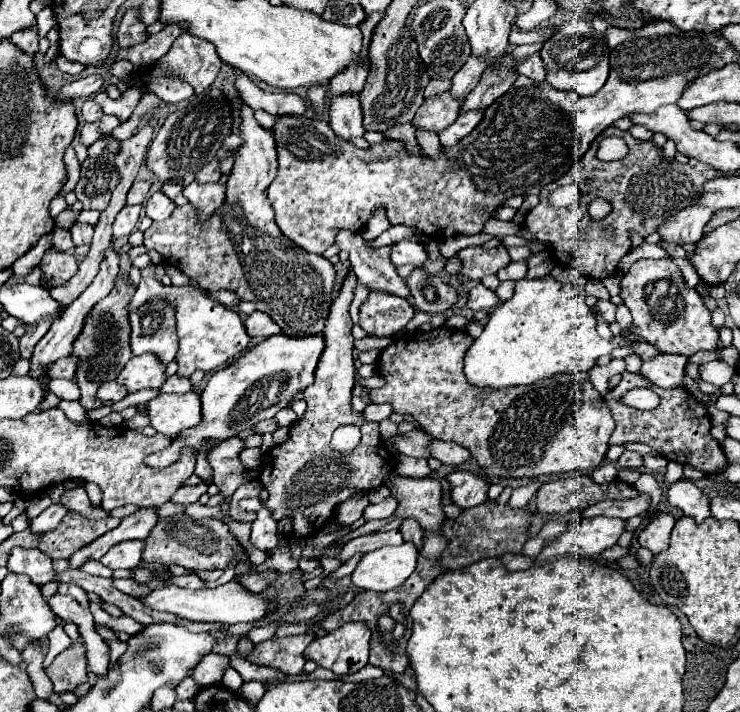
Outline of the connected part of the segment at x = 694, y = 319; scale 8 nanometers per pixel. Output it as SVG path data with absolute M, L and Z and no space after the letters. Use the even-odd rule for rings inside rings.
M666 257L636 261L622 279L622 297L634 317L634 329L628 333L646 339L662 353L694 355L696 351L716 349L718 331L710 323L710 311L704 307L702 297L686 285L674 259ZM658 281L664 281L664 285L660 285L658 295L654 295L654 285Z

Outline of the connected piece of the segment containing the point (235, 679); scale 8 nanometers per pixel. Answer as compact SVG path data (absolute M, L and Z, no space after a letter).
M229 667L223 675L222 685L228 687L228 689L232 689L232 691L238 691L240 687L242 687L242 677L238 675L238 672L231 667Z

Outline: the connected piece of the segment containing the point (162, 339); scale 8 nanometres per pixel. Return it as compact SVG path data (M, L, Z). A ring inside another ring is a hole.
M150 299L144 307L130 313L132 351L134 355L154 353L168 365L178 351L176 311L166 299Z

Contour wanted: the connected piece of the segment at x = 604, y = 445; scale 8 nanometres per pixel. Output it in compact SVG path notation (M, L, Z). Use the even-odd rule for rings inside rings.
M442 325L442 327L436 327L436 329L430 329L430 331L406 331L404 335L400 335L398 339L394 339L388 347L384 347L380 351L380 359L378 359L378 375L384 377L386 385L382 389L372 389L368 393L370 401L372 403L390 403L394 407L394 413L398 415L410 415L426 433L430 433L434 439L440 439L440 441L452 441L452 443L458 443L462 447L466 447L472 457L478 461L478 465L482 467L482 471L490 477L510 477L510 479L520 479L520 477L538 477L538 475L550 475L550 473L570 473L570 471L592 471L596 469L602 459L606 457L606 451L608 451L608 439L616 427L614 419L612 419L612 413L608 409L608 405L604 403L604 399L600 397L600 393L594 389L588 373L578 373L578 371L572 371L572 375L552 375L548 379L542 379L542 381L536 381L532 385L520 385L520 387L504 387L500 391L480 391L480 387L472 387L472 383L468 383L468 379L464 377L464 355L468 351L468 347L474 343L474 339L464 331L464 329L452 329L448 325Z

